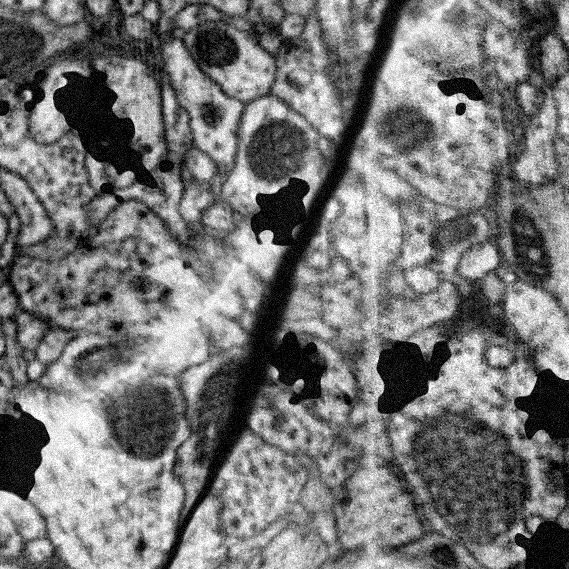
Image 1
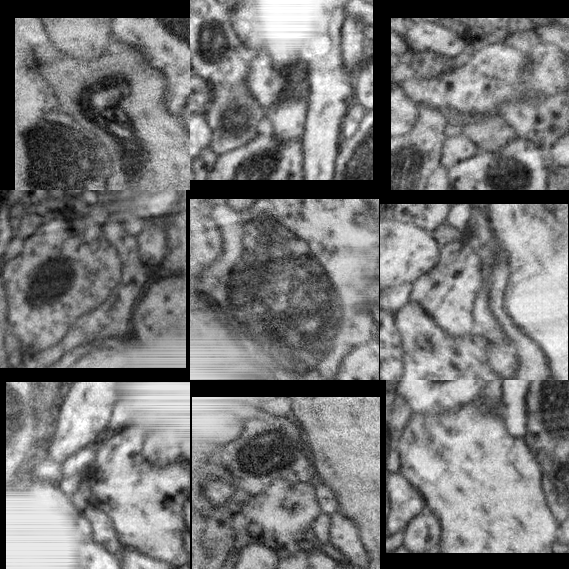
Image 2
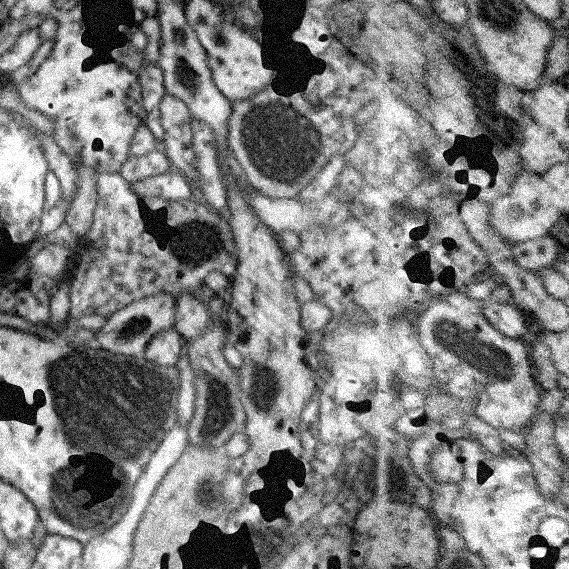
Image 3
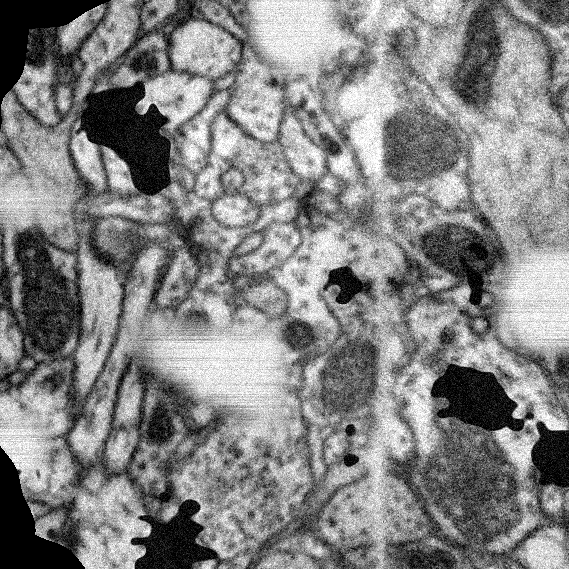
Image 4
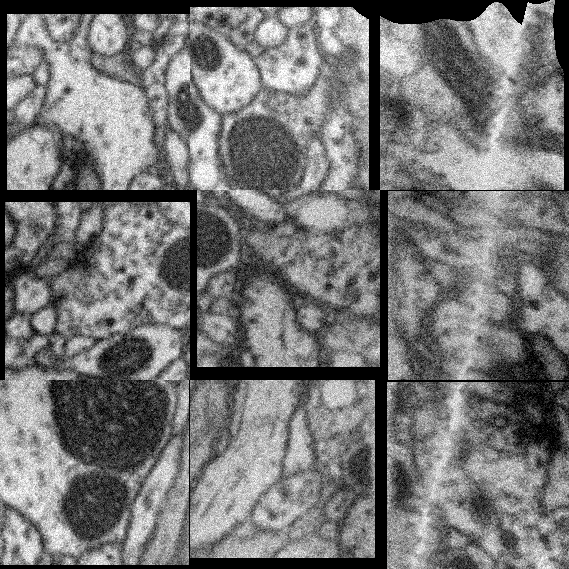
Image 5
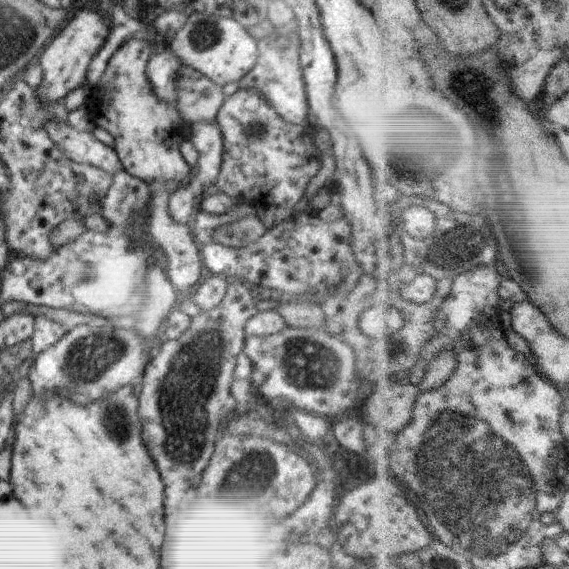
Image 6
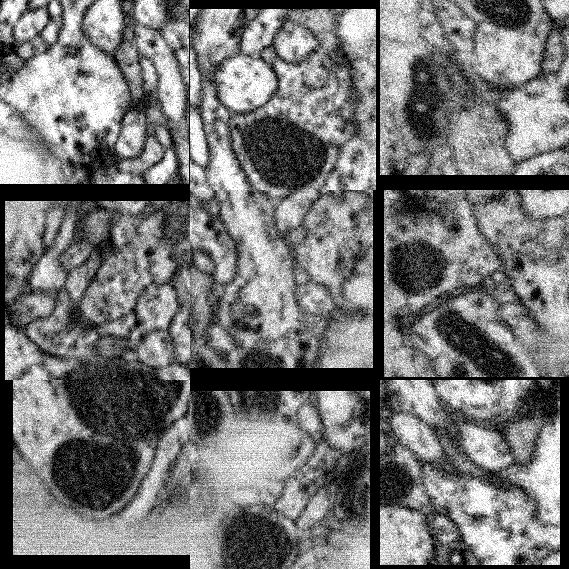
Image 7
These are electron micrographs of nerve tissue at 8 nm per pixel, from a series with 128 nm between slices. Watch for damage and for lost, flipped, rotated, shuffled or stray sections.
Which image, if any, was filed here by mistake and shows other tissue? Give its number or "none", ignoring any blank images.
none

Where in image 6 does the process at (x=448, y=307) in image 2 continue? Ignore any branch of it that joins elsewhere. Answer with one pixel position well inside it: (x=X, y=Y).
(x=277, y=78)

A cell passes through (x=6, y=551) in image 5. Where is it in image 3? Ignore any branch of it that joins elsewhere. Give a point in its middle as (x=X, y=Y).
(x=18, y=517)

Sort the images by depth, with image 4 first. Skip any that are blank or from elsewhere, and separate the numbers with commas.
4, 2, 6, 1, 5, 3, 7

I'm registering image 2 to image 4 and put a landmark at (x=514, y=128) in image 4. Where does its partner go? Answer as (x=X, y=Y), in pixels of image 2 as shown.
(x=149, y=146)

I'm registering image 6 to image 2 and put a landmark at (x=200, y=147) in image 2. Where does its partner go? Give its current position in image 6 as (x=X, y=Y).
(x=17, y=346)

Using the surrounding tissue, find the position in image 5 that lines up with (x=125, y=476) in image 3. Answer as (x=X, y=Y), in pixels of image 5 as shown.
(x=121, y=482)

